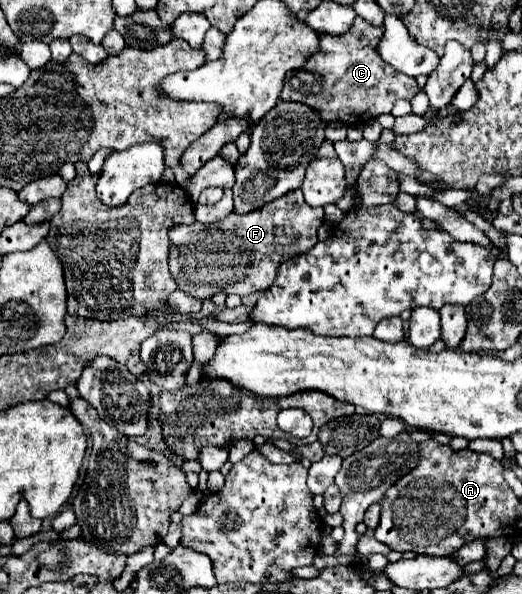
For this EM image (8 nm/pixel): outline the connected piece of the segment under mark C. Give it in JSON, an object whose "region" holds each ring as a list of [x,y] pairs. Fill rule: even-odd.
{"region":[[[357,17],[351,29],[341,35],[321,33],[319,53],[311,55],[301,69],[289,73],[281,99],[305,103],[319,109],[327,123],[339,121],[345,125],[363,125],[381,113],[391,113],[397,99],[413,99],[419,93],[417,81],[407,75],[395,75],[379,53],[375,53],[381,35],[383,27],[367,25],[361,17]],[[387,69],[391,69],[391,73],[387,73]]]}

